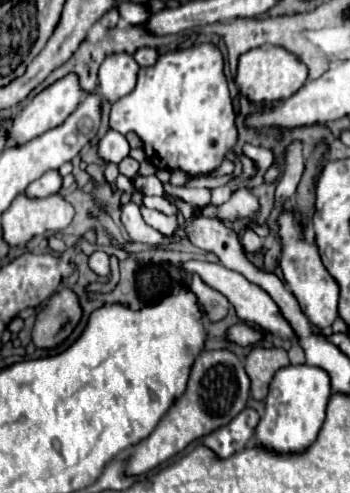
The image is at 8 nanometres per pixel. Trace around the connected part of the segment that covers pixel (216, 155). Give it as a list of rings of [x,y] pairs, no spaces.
[[[199,44],[187,50],[161,54],[153,66],[139,70],[135,90],[111,106],[109,126],[121,134],[133,130],[143,142],[146,159],[156,168],[181,170],[191,178],[209,176],[225,160],[225,156],[233,150],[233,146],[239,140],[229,86],[223,74],[221,50],[215,44]]]

